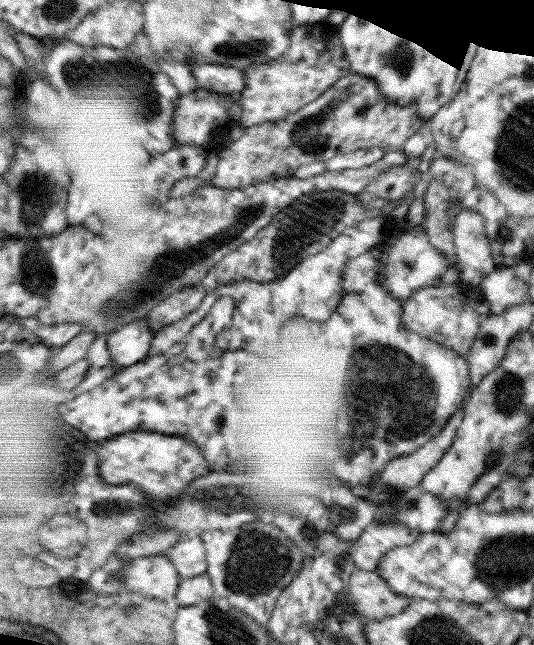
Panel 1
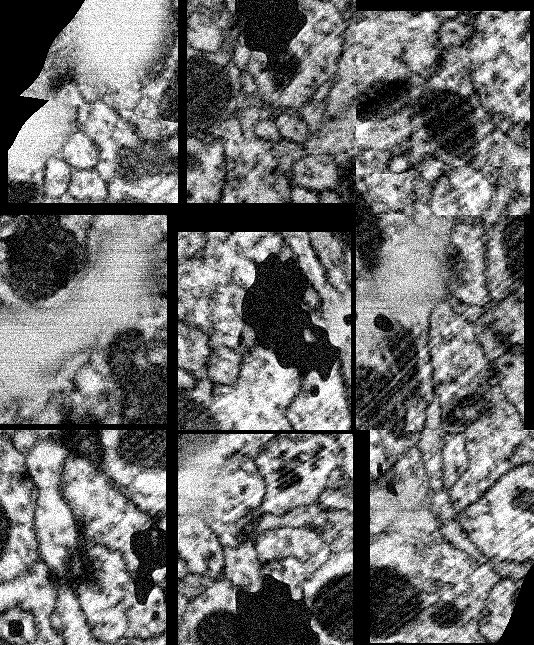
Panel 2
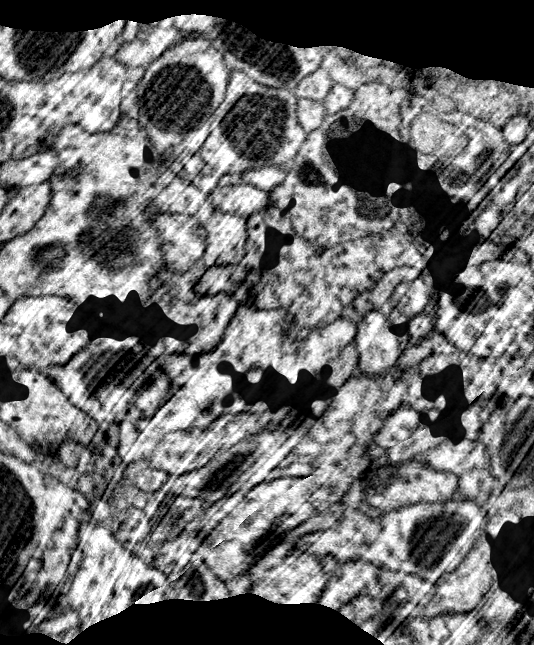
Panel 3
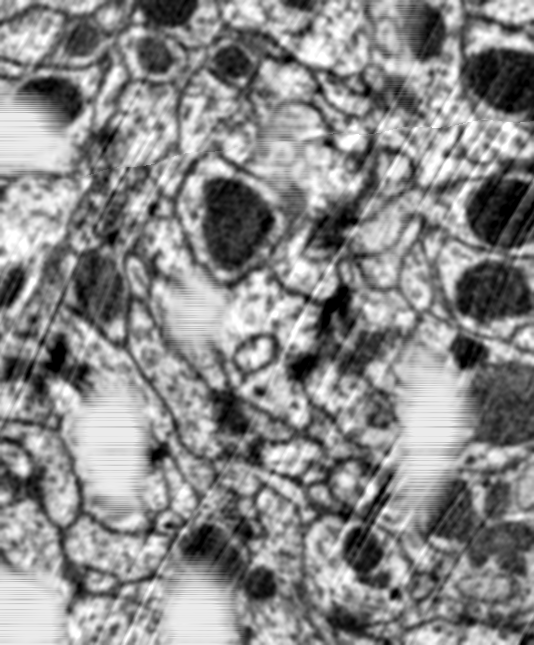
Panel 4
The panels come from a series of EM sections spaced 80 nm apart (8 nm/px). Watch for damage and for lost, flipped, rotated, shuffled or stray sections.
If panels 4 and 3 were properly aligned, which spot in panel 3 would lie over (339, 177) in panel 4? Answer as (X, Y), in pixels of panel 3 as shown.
(102, 269)

